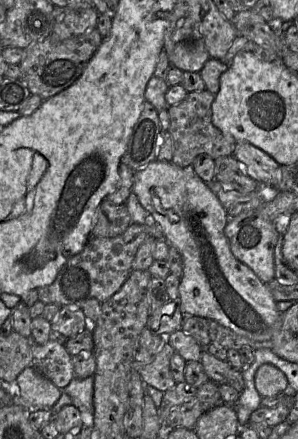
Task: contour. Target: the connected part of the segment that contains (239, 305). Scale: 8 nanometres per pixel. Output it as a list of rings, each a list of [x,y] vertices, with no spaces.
[[[155,160],[143,169],[135,171],[132,190],[142,207],[161,228],[164,239],[181,254],[183,273],[180,277],[178,301],[185,317],[193,315],[214,320],[237,335],[255,342],[270,341],[281,314],[276,307],[277,302],[272,297],[267,284],[264,284],[231,252],[229,241],[224,233],[230,217],[209,185],[194,173],[192,166],[181,168],[171,161]]]

